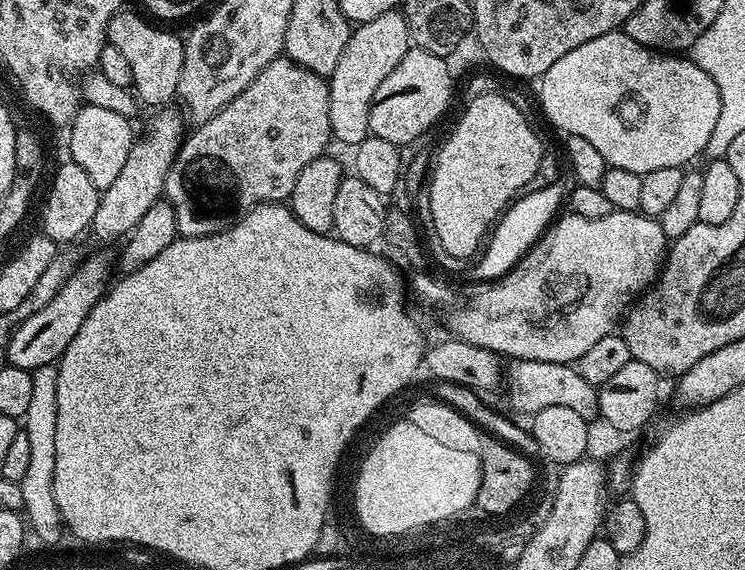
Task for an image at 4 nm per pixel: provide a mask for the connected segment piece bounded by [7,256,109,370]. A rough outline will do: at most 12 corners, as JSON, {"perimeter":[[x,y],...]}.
{"perimeter":[[108,260],[73,267],[14,330],[7,363],[56,364],[106,295]]}

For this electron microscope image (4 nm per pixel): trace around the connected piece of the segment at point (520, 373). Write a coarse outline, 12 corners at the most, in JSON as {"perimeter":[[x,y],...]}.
{"perimeter":[[512,360],[508,396],[527,414],[566,406],[599,417],[597,385],[576,367]]}

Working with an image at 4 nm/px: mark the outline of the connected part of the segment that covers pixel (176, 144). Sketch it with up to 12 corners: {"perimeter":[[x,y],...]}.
{"perimeter":[[168,106],[102,189],[91,235],[127,237],[163,197],[186,136]]}

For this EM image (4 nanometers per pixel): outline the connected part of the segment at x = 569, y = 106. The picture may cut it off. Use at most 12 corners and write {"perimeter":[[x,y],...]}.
{"perimeter":[[607,32],[539,77],[609,168],[684,168],[718,122],[694,61]]}

